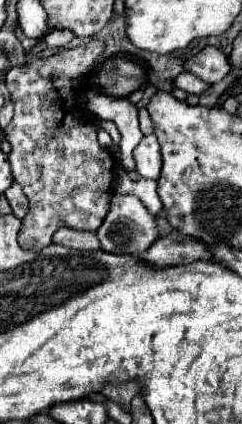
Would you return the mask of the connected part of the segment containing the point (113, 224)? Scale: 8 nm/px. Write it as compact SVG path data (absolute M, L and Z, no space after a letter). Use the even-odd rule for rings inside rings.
M113 195L111 211L103 225L97 229L97 237L107 253L115 255L139 255L159 237L157 217L147 211L137 195ZM133 231L133 233L131 233Z

